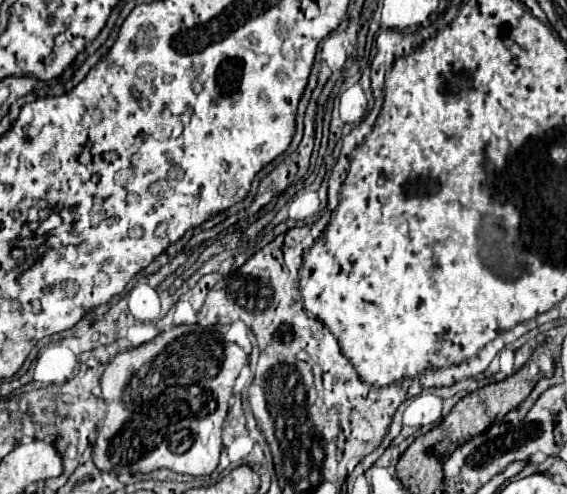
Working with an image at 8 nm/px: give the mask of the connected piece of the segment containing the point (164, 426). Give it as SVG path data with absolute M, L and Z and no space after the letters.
M195 325L173 327L145 345L117 353L101 377L107 415L93 447L95 465L113 473L171 469L187 475L211 475L221 455L221 427L233 395L231 389L245 363L247 353L237 343L229 343L219 333Z

